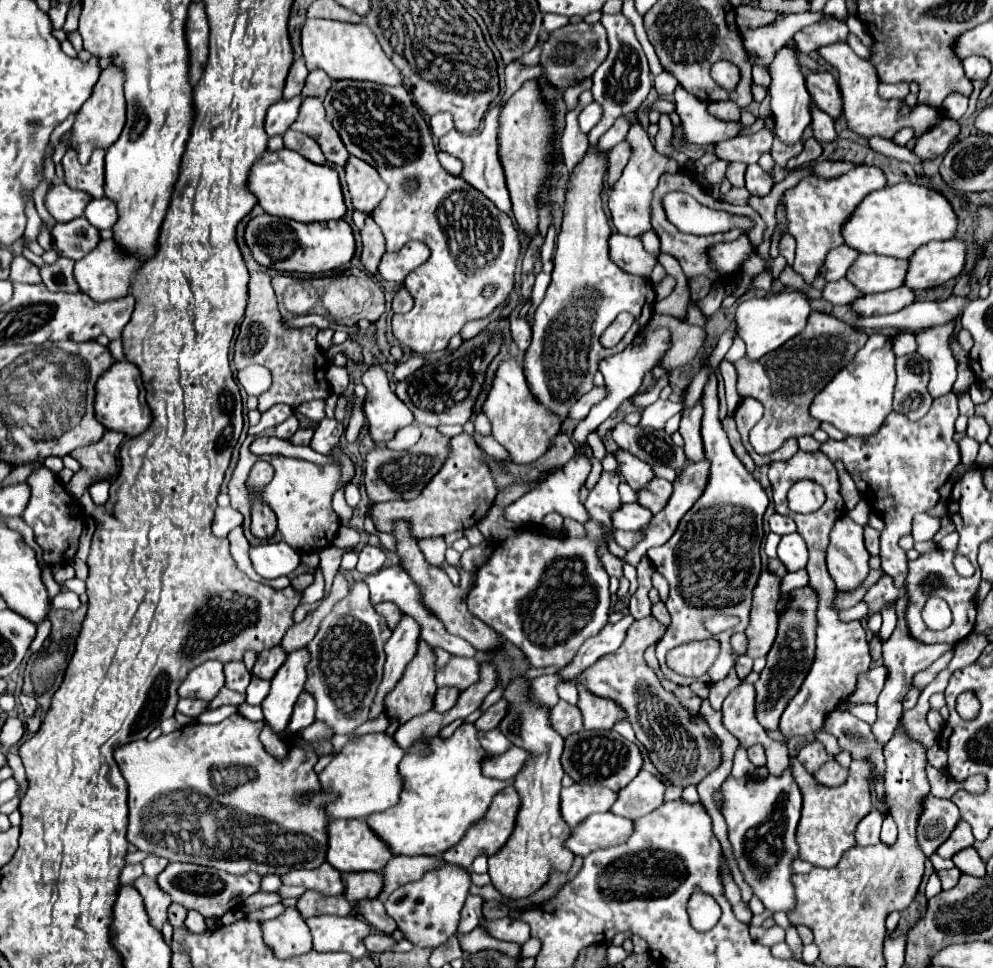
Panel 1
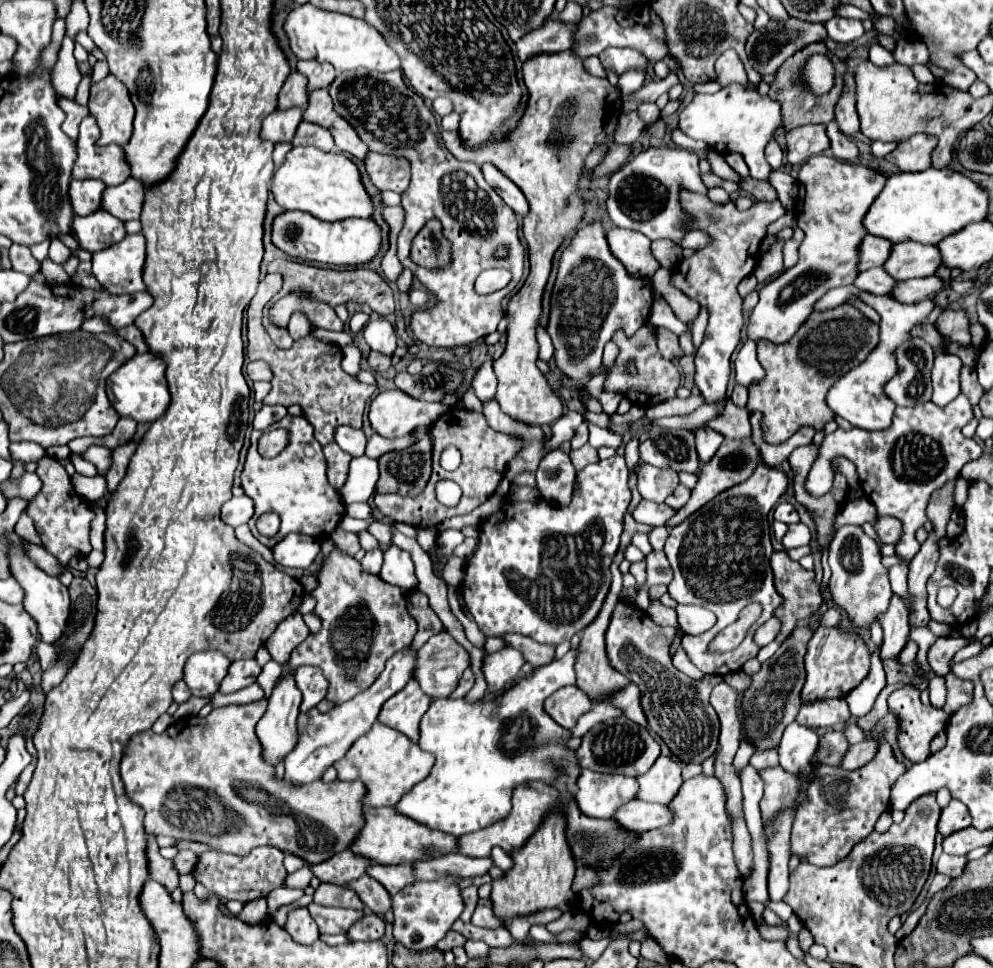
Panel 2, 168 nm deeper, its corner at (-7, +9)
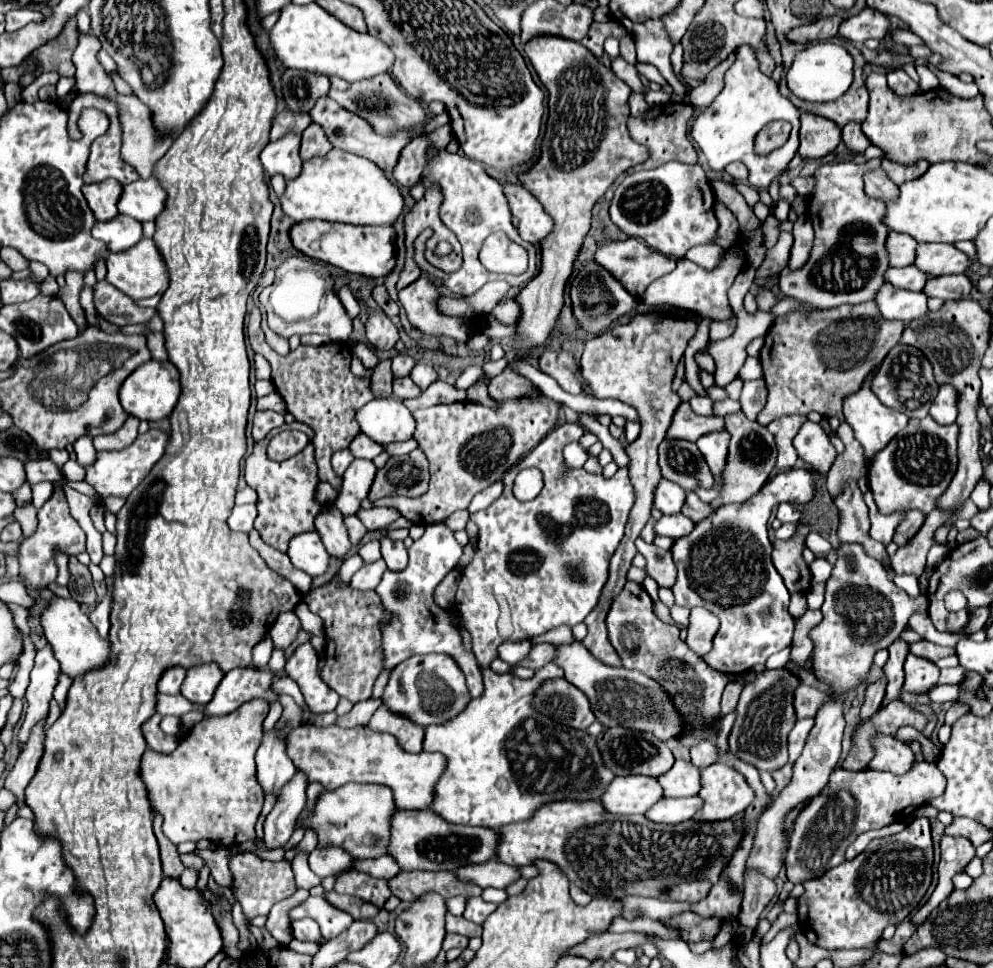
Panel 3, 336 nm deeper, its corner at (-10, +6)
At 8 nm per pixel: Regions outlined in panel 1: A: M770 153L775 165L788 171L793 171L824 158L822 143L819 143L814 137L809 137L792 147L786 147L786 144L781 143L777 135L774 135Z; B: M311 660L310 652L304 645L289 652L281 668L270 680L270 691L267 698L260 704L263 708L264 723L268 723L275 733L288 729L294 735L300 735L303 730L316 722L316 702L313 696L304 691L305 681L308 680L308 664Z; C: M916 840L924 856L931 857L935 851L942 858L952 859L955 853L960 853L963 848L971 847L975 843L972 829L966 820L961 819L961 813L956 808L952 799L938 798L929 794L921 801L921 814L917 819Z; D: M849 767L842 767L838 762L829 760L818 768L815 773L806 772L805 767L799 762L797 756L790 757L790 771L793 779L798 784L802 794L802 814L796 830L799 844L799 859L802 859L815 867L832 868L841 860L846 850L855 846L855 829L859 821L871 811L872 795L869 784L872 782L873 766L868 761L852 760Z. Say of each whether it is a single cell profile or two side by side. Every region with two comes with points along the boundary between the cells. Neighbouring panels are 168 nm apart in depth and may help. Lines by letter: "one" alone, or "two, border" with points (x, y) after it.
A: two, border (803, 142), (800, 152), (787, 163), (788, 169)
B: two, border (304, 691), (293, 704), (285, 726), (286, 728)
C: two, border (960, 819), (956, 822), (948, 836), (936, 848), (937, 850)
D: two, border (847, 768), (845, 779), (832, 787), (822, 786), (817, 783), (813, 779), (812, 773)

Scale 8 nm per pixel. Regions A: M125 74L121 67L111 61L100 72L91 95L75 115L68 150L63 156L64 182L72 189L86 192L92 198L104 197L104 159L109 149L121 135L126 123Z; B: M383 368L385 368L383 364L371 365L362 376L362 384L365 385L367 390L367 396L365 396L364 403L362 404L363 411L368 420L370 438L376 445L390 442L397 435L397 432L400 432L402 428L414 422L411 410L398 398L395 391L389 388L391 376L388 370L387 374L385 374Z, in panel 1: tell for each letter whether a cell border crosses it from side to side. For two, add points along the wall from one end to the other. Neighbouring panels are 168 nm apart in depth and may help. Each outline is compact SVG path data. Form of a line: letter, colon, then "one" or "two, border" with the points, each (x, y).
A: two, border (68, 149), (73, 150), (82, 164), (88, 161), (98, 147), (105, 149)
B: one

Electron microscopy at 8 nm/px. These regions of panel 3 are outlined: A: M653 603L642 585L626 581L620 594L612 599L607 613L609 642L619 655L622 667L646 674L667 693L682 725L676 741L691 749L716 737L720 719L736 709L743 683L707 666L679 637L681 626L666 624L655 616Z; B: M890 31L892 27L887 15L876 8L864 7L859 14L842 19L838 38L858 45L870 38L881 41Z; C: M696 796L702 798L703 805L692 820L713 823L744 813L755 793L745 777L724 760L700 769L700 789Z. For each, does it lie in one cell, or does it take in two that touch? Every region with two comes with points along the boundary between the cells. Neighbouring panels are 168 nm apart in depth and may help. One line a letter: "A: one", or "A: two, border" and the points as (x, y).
A: two, border (732, 679), (722, 689), (719, 700), (722, 716)
B: one
C: one

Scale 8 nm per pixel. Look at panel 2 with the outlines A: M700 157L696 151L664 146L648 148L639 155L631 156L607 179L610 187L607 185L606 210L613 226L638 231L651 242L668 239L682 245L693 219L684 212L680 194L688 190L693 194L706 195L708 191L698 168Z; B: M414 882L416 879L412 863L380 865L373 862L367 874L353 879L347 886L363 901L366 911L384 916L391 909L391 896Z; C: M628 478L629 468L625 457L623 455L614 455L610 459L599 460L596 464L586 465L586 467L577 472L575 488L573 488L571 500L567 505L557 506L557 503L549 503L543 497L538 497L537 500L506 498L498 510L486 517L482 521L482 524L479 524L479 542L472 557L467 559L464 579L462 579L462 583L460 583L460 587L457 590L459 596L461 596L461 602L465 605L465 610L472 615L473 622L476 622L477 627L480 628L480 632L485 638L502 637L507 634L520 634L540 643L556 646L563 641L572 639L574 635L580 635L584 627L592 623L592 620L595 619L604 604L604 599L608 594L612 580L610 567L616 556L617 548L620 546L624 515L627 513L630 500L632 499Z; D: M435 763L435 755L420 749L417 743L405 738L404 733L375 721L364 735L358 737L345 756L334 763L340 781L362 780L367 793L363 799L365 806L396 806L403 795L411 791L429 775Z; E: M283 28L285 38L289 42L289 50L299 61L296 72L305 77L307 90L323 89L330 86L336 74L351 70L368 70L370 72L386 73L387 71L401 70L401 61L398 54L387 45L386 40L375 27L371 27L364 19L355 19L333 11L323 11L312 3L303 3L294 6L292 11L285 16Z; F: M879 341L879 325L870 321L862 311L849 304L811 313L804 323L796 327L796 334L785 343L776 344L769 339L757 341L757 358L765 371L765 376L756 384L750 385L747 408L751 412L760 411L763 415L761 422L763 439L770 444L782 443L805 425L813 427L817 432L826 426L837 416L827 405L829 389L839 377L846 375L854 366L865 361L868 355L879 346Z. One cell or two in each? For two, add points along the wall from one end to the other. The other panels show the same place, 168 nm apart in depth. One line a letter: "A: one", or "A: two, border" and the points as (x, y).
A: one
B: two, border (366, 874), (375, 878), (390, 896)
C: one
D: one
E: two, border (299, 60), (327, 61), (337, 73)
F: one

